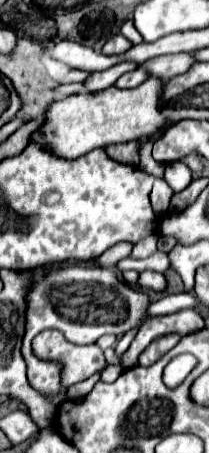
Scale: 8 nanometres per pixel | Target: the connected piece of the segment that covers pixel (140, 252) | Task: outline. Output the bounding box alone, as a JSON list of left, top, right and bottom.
[132,235,158,259]

